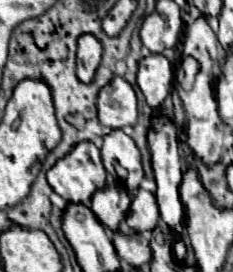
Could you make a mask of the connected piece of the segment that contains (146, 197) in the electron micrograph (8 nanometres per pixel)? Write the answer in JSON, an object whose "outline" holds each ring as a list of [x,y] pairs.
{"outline":[[[138,189],[126,213],[126,225],[132,231],[152,231],[158,225],[158,205],[154,193]]]}

